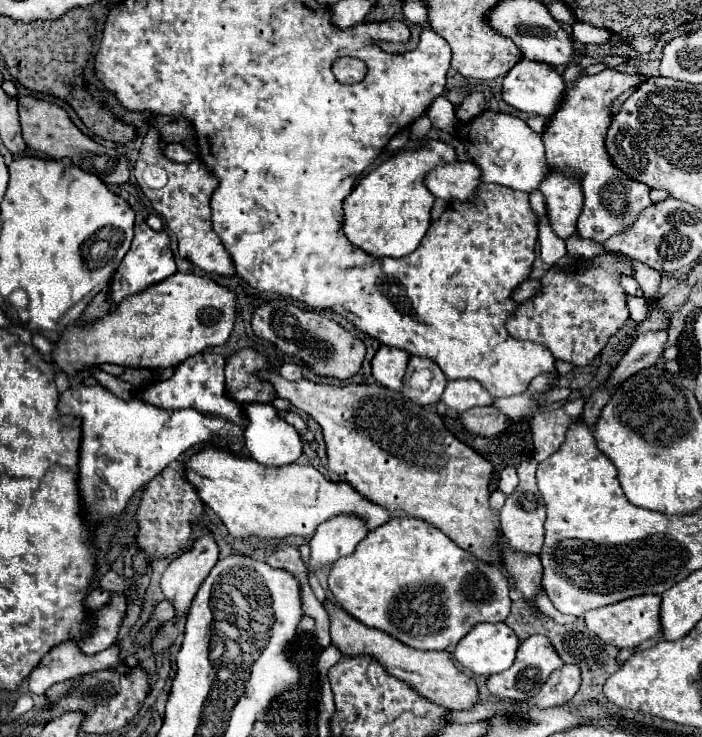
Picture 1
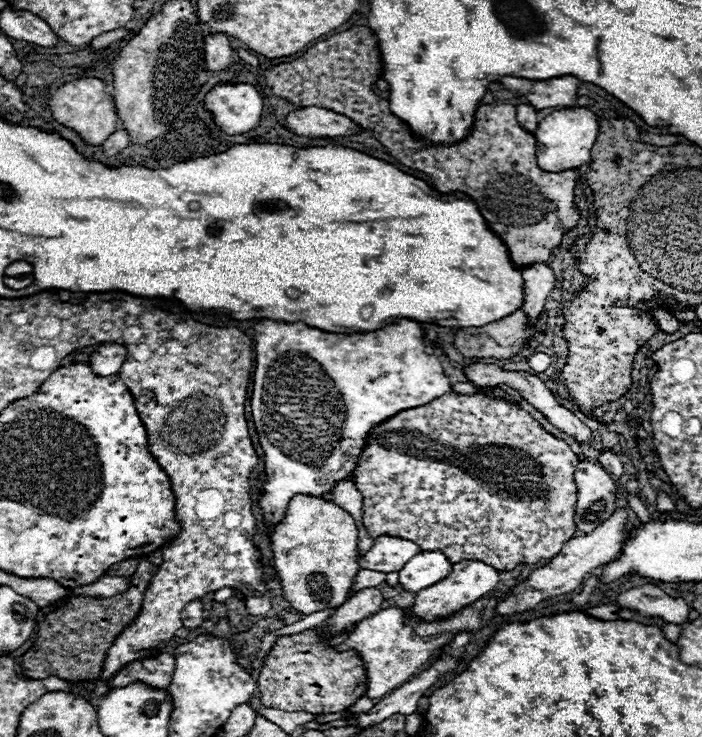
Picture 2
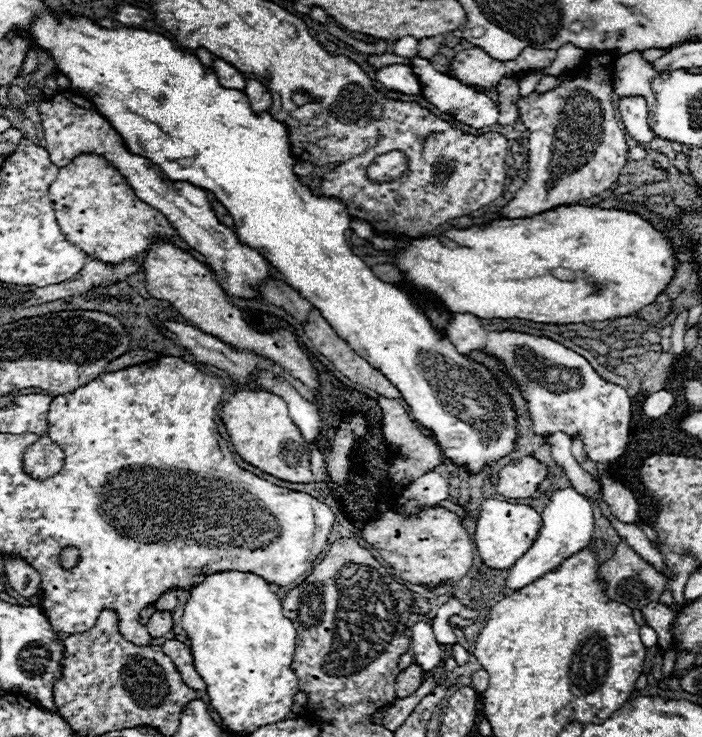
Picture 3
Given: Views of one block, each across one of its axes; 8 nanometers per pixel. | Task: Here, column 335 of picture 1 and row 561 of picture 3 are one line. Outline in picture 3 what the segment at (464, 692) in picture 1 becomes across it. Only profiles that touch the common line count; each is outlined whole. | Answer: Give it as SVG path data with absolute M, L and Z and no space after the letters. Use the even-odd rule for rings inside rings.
M622 540L618 544L618 552L600 564L598 568L598 578L606 582L606 596L616 600L616 602L624 602L628 608L632 610L640 610L644 604L658 600L660 594L666 590L666 580L660 572L656 572L648 562L644 562L634 550L630 550L626 546L626 542Z

